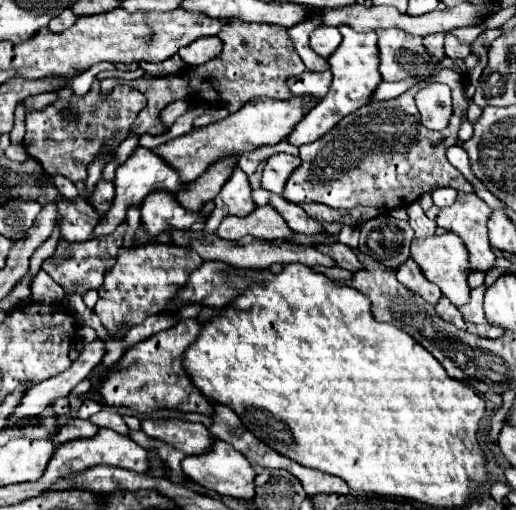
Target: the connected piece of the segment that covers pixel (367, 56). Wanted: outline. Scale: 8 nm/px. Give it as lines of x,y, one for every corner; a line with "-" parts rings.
338,27
338,31
342,33
344,39
342,39
340,47
328,59
332,75
334,75
330,91
326,93
326,99
318,101
318,105
310,111
310,115
306,115
306,119
302,119
302,123
298,123
298,127
286,139
286,143
294,145
294,147
302,147
306,143
314,143
314,139
322,139
322,135
326,135
326,131
330,131
330,127
334,127
334,123
338,123
342,117
346,117
346,115
354,113
358,107
362,107
374,93
376,85
382,81
380,71
378,71
380,59
378,59
376,33
374,31
358,33
352,27

